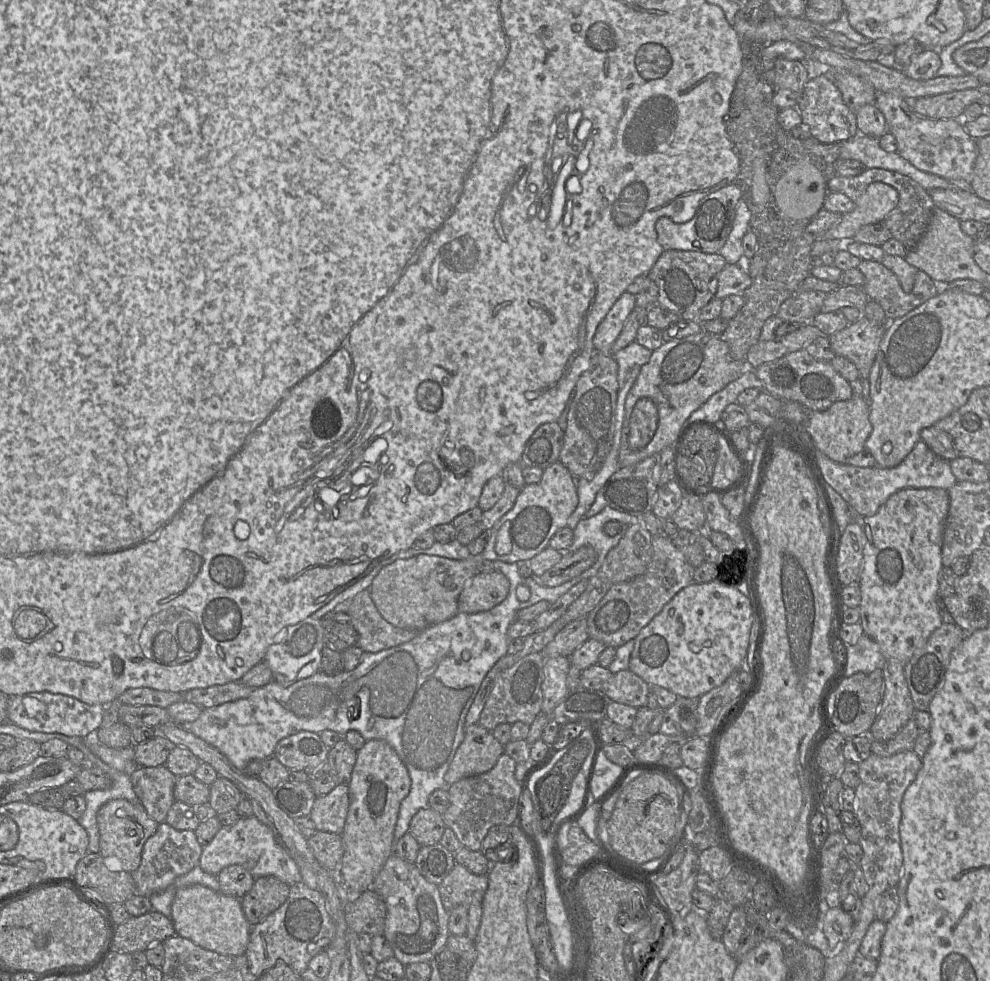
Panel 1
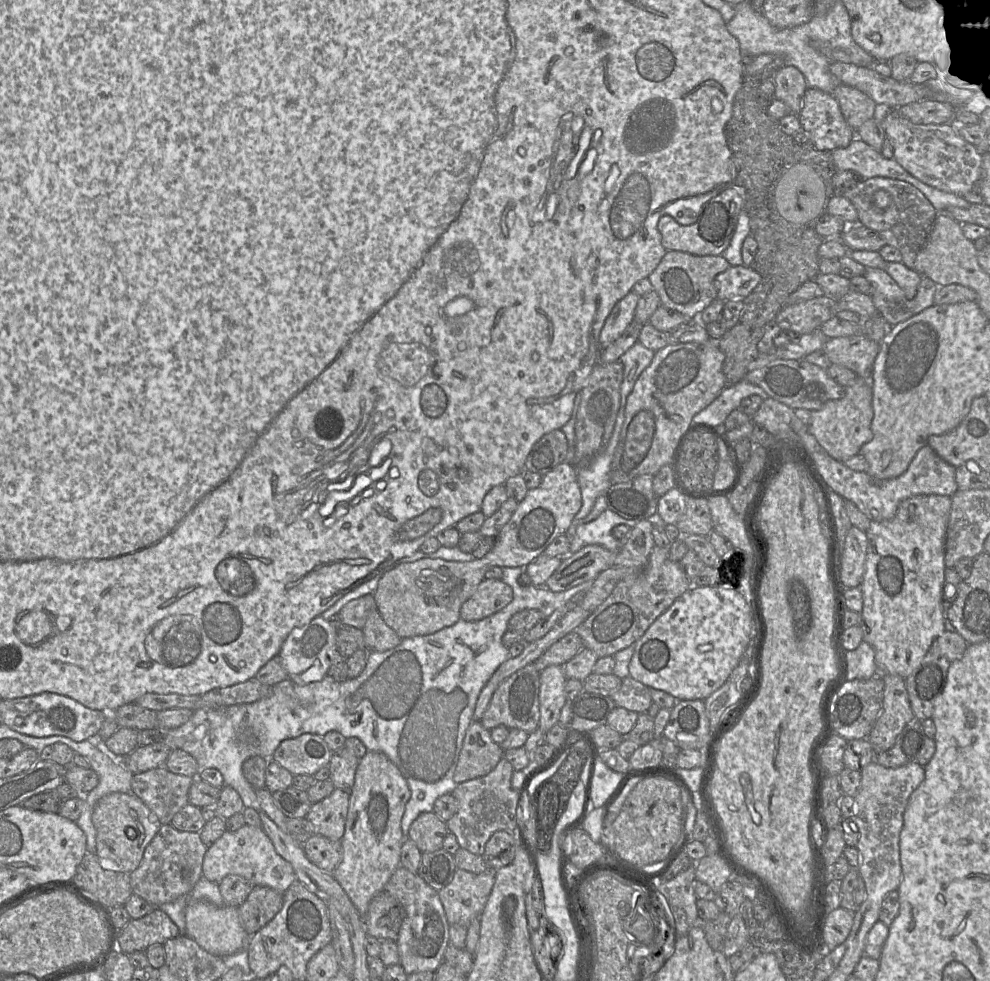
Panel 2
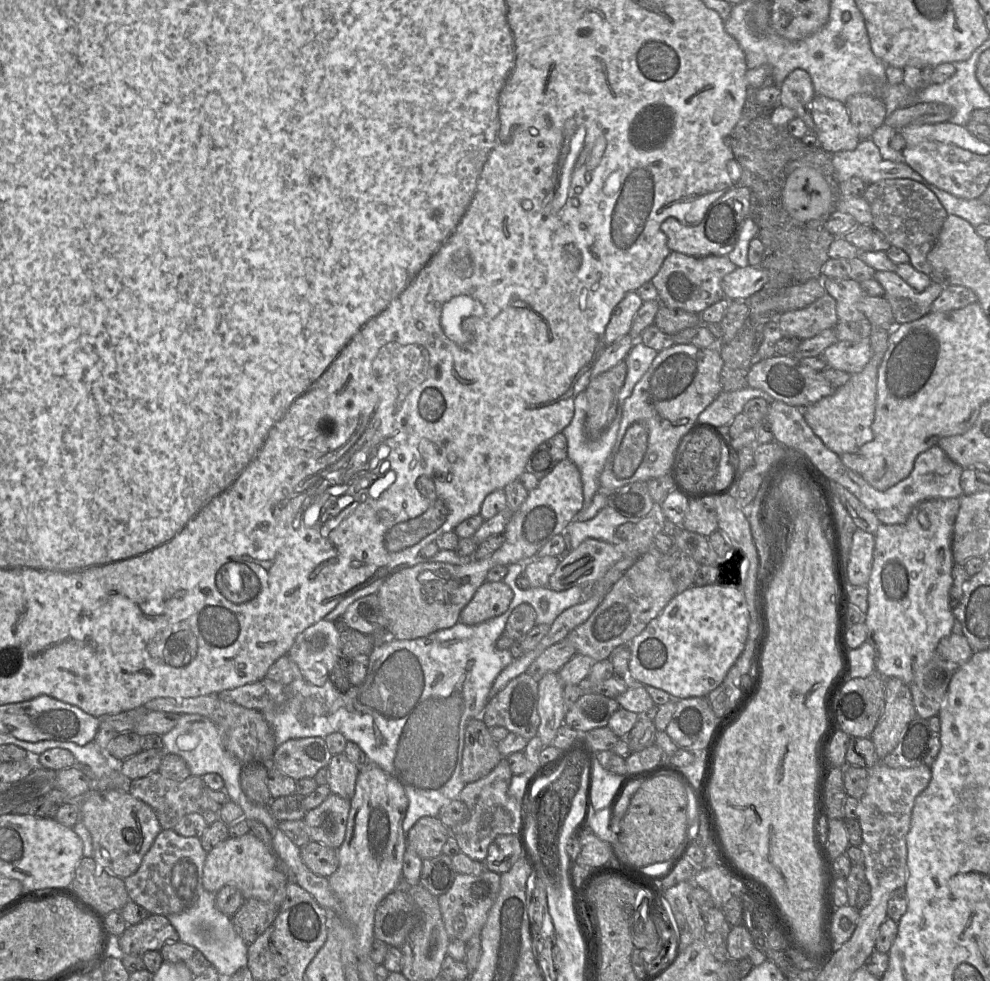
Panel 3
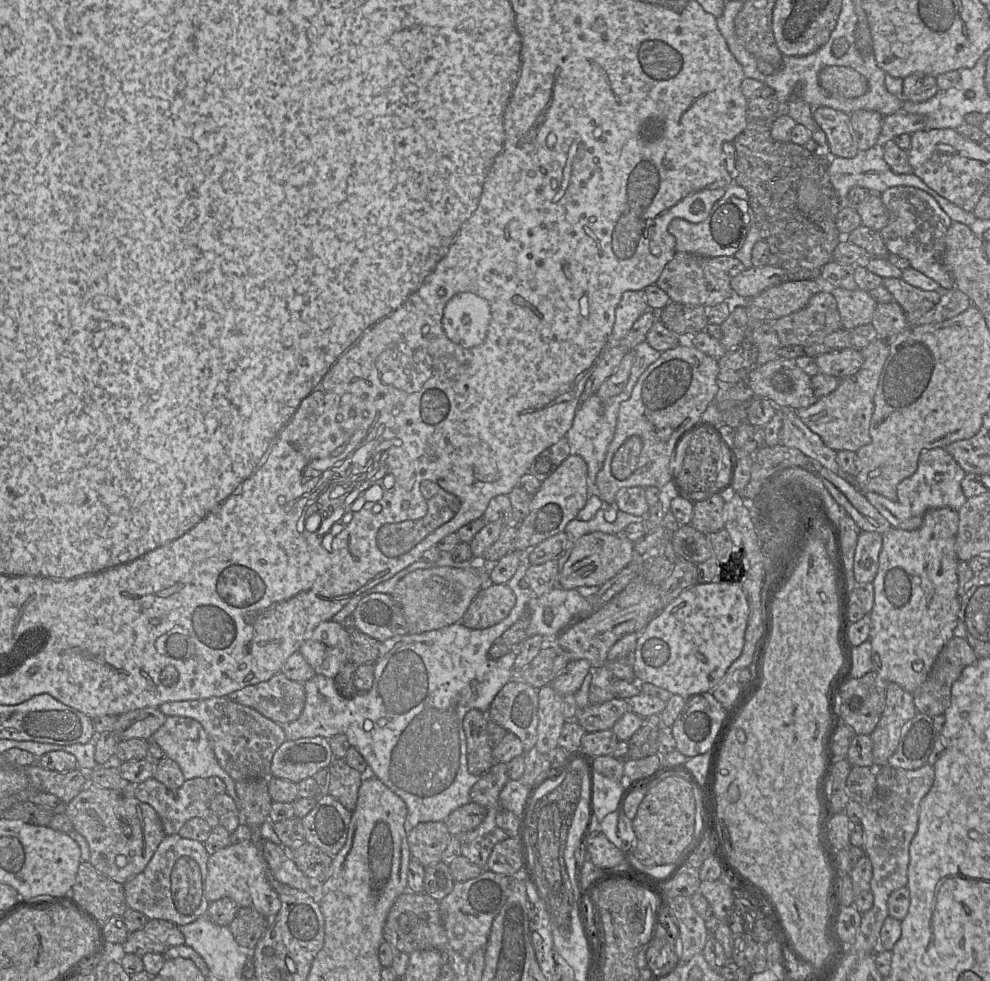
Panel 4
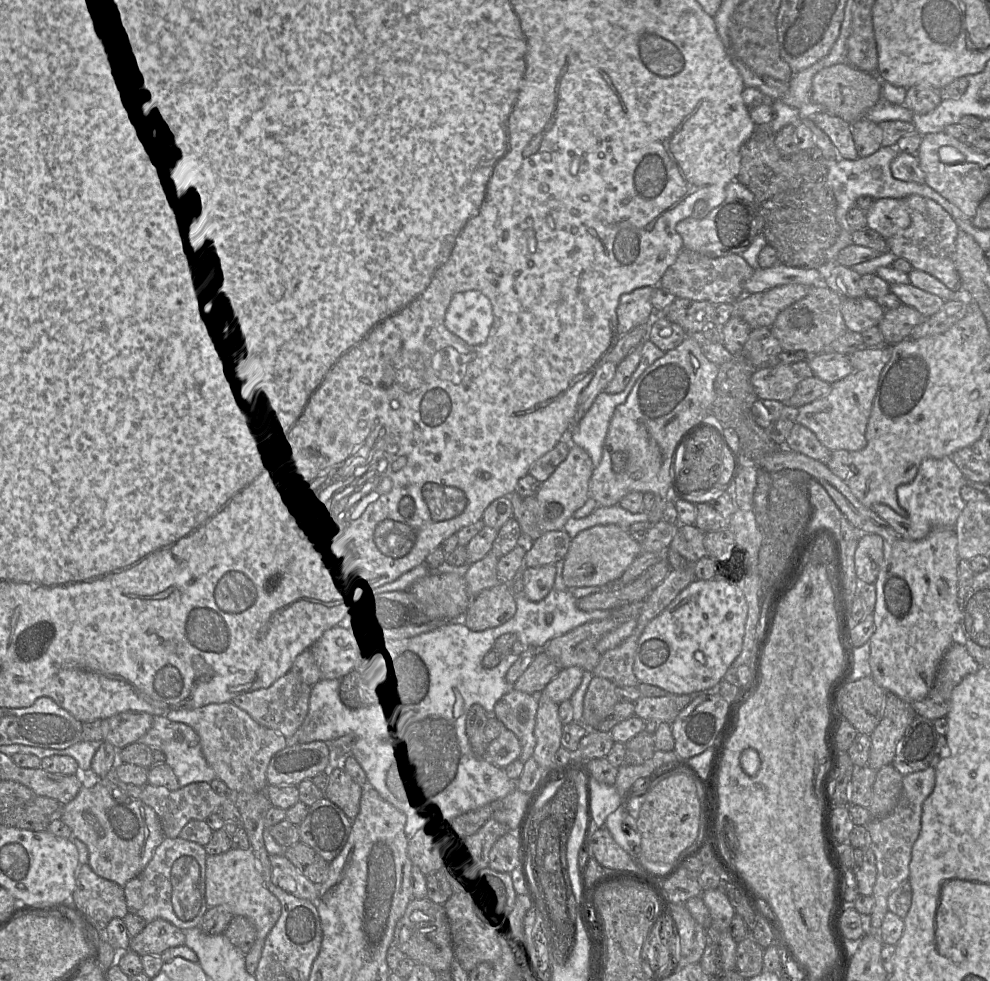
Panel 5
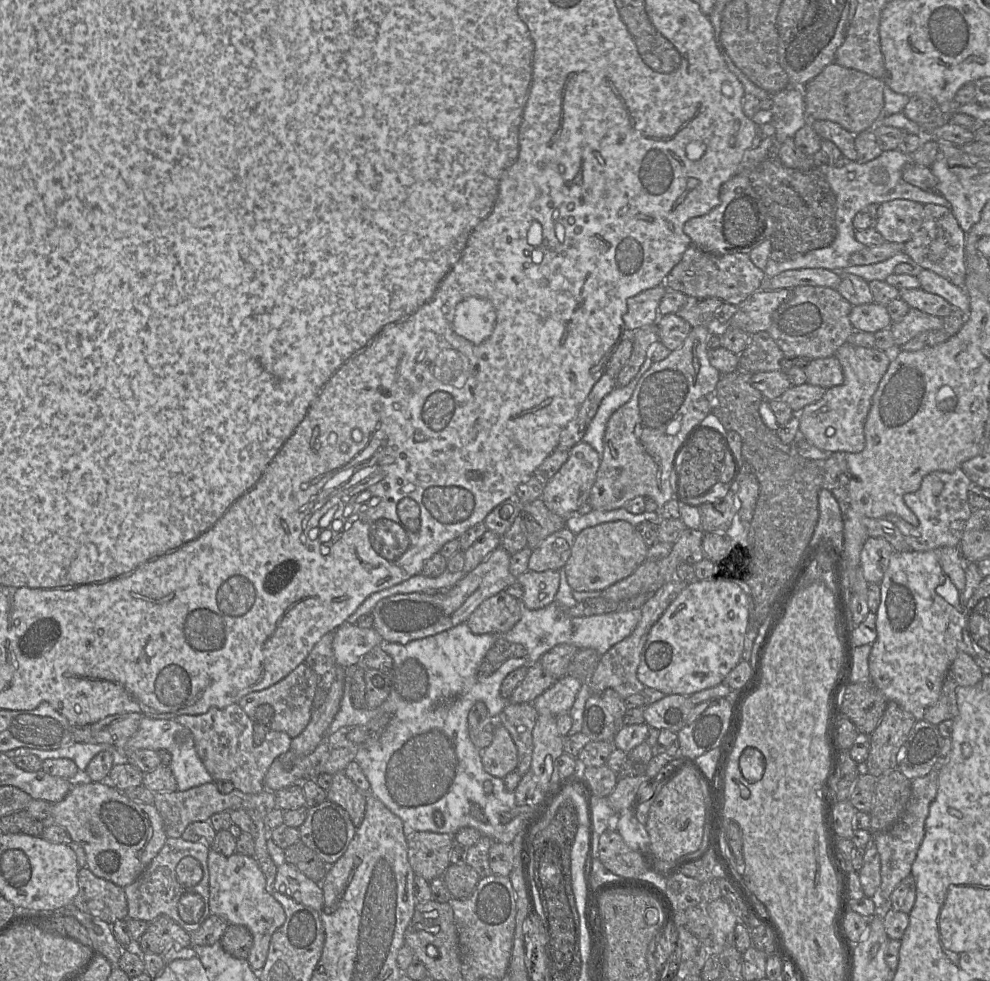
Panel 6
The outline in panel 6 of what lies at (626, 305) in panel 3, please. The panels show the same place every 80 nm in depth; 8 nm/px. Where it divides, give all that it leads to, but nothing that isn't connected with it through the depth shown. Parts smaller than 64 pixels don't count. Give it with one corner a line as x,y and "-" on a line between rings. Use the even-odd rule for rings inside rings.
665,285
647,289
627,299
627,311
623,316
629,333
651,324
657,324
659,304
666,293

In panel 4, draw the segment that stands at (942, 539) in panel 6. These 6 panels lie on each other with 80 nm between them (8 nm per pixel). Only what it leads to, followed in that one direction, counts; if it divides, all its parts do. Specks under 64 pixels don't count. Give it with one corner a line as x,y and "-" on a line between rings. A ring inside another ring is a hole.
933,448
920,453
916,472
897,485
897,501
891,501
874,492
863,492
867,501
895,529
906,531
918,529
923,516
930,509
950,508
958,511
966,502
961,488
965,471
944,448

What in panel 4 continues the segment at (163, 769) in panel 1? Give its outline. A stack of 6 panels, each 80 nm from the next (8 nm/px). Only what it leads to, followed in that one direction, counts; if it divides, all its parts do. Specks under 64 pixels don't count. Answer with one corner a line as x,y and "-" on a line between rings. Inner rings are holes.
152,777
136,784
132,797
149,804
156,811
165,835
170,836
177,834
188,820
195,817
203,818
210,811
209,804
215,795
204,778
185,780
181,787
172,790

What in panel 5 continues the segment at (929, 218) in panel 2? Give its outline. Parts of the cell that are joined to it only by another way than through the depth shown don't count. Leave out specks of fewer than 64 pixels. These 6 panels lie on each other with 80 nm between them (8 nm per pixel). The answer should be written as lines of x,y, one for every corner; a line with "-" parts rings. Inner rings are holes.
919,195
904,199
911,217
908,228
886,239
888,250
895,256
906,259
913,269
923,271
942,282
948,289
961,292
961,280
954,264
955,242
959,228
938,203

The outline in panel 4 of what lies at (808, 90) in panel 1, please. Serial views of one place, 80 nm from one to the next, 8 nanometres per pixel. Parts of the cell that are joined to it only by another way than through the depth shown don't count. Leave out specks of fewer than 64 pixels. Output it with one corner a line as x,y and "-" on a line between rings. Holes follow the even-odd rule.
820,106
813,109
813,118
826,135
828,154
831,157
850,159
858,154
849,115

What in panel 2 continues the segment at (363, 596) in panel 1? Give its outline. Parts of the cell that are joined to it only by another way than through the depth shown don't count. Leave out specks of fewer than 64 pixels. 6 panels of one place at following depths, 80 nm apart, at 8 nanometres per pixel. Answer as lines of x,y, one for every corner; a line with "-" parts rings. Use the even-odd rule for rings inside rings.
378,609
369,614
361,630
367,651
386,651
396,647
402,641
402,638
385,623

